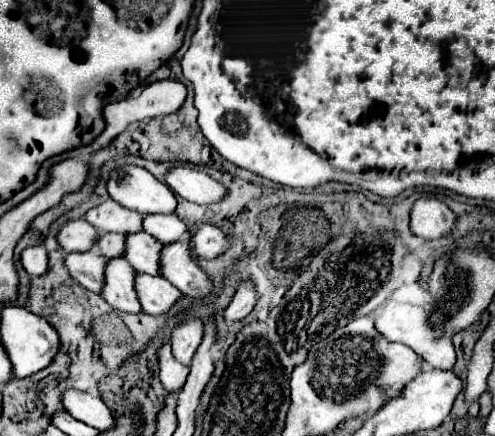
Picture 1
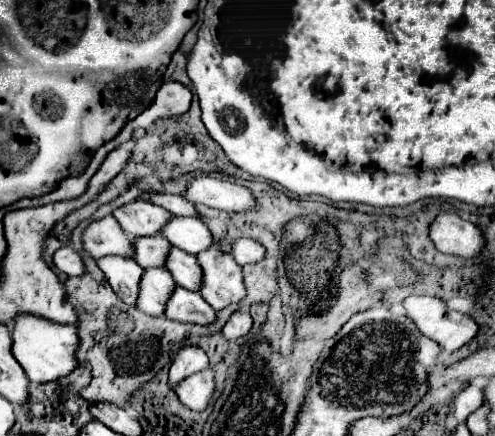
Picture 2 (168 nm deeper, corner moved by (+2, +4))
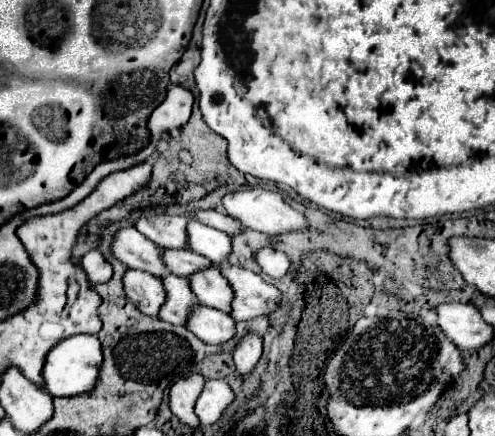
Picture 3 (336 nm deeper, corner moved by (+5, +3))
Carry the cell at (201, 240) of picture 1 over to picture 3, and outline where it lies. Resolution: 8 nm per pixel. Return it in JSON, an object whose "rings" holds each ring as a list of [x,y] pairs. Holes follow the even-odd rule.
{"rings":[[[267,248],[267,250],[261,250],[257,254],[257,262],[259,266],[263,268],[263,272],[271,278],[283,278],[289,268],[291,268],[291,260],[287,258],[287,254],[279,252],[279,250],[273,250],[273,248]]]}

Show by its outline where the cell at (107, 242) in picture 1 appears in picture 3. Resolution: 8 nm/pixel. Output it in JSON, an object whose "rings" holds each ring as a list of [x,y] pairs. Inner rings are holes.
{"rings":[[[163,250],[163,254],[165,254],[165,264],[169,266],[169,270],[177,276],[183,276],[183,278],[189,278],[195,272],[205,270],[209,266],[219,268],[219,264],[215,264],[209,258],[195,254],[191,250]]]}

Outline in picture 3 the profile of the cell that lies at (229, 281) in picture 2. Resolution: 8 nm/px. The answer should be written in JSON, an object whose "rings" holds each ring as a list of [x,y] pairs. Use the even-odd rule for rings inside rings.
{"rings":[[[229,262],[221,264],[221,272],[225,272],[225,278],[229,278],[229,284],[235,290],[231,316],[237,322],[269,316],[279,308],[283,296],[281,290],[267,284],[259,274],[245,268],[233,268]]]}

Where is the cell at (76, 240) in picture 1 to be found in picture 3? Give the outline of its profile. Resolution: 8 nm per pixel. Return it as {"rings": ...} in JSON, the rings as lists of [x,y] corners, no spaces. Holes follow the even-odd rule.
{"rings":[[[121,228],[115,234],[113,254],[129,268],[149,272],[157,278],[163,278],[169,272],[161,258],[163,250],[155,242],[145,238],[137,228]]]}

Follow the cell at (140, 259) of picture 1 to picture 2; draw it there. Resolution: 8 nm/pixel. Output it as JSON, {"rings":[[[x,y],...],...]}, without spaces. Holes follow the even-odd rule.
{"rings":[[[170,247],[168,255],[166,255],[166,263],[164,267],[172,273],[176,285],[184,287],[184,289],[192,289],[198,291],[198,283],[200,283],[200,269],[196,269],[196,259],[190,253],[184,253],[178,247]]]}

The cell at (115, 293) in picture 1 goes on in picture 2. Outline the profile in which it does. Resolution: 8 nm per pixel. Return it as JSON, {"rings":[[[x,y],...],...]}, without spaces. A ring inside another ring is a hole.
{"rings":[[[150,267],[144,269],[140,283],[138,283],[138,299],[136,309],[140,309],[146,315],[162,315],[164,313],[164,301],[168,299],[168,293],[176,283],[172,281],[172,275],[162,267]]]}

